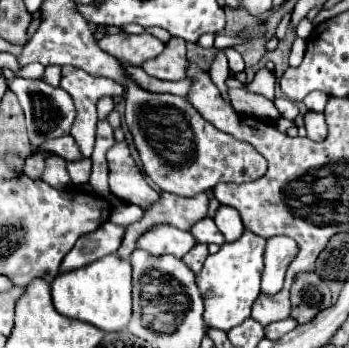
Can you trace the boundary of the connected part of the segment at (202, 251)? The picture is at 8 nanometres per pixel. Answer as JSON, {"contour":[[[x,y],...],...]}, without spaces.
{"contour":[[[196,243],[196,245],[182,257],[182,261],[198,275],[198,271],[200,271],[200,267],[202,267],[202,263],[204,263],[206,257],[208,257],[208,247],[206,247],[204,243]]]}

